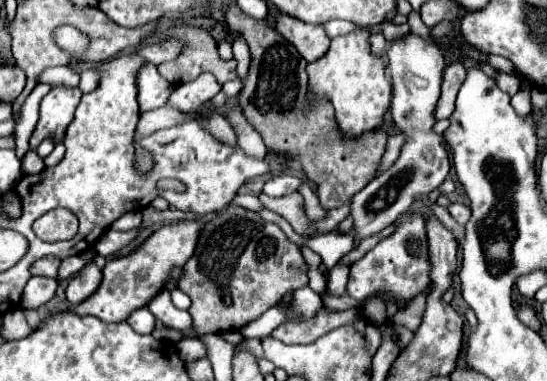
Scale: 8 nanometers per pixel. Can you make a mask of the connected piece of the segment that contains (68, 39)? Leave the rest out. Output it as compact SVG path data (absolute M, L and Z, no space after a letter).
M68 25L58 27L58 29L54 31L54 39L56 39L56 43L58 43L62 49L72 51L72 53L82 53L84 47L88 45L88 37L82 35L78 29L68 27Z

